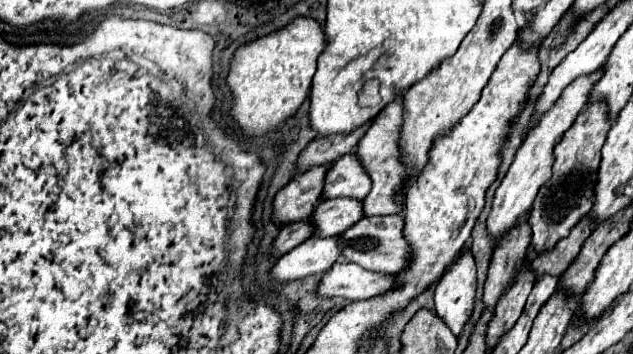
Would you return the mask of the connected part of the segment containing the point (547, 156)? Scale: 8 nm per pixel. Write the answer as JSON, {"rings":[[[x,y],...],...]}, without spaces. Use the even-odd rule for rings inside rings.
{"rings":[[[604,66],[598,68],[596,72],[588,74],[588,76],[580,76],[578,80],[574,80],[574,82],[562,92],[562,96],[556,100],[554,108],[550,108],[548,112],[544,112],[542,118],[538,120],[536,128],[532,128],[532,130],[528,132],[526,140],[524,140],[522,146],[518,148],[516,158],[514,158],[510,170],[506,172],[502,184],[500,184],[498,190],[496,190],[496,196],[494,196],[494,204],[492,204],[492,210],[490,210],[490,216],[488,216],[488,232],[492,234],[494,240],[500,240],[500,236],[502,236],[506,230],[512,228],[512,224],[518,220],[520,214],[530,212],[536,192],[538,192],[540,186],[550,178],[550,168],[552,168],[552,160],[554,160],[554,146],[562,140],[564,132],[574,124],[576,116],[578,116],[580,110],[586,106],[588,96],[590,96],[590,92],[592,92],[596,80],[602,78],[602,72],[604,72]]]}

